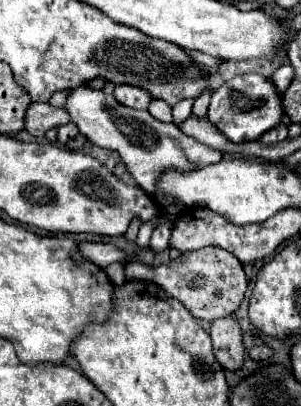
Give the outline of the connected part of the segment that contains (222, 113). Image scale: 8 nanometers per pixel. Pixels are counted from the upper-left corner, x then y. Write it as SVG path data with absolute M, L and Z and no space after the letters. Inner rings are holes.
M256 73L238 75L234 79L226 81L220 89L216 89L212 93L210 107L208 107L208 121L220 133L224 133L226 139L232 143L260 139L262 133L266 133L268 129L272 129L280 123L282 115L284 115L282 97L276 93L274 85L268 79L264 79L262 75L256 75Z

